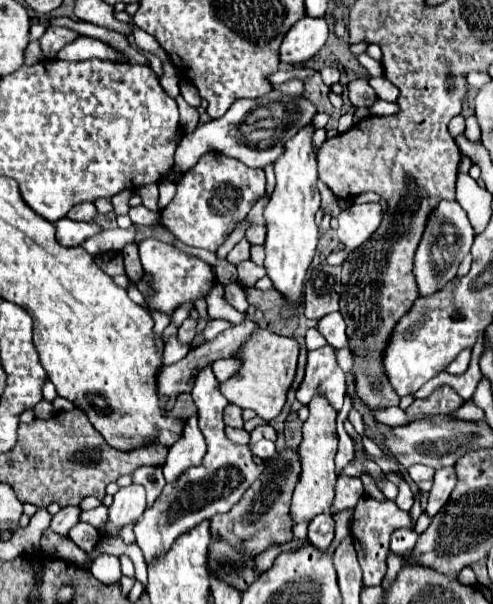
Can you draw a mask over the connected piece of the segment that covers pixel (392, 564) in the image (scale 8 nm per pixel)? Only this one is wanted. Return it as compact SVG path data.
M389 554L387 556L387 576L383 578L383 584L381 586L389 586L389 584L393 584L393 578L397 576L397 572L401 570L401 566L403 566L403 558L401 556L397 556L397 554Z

